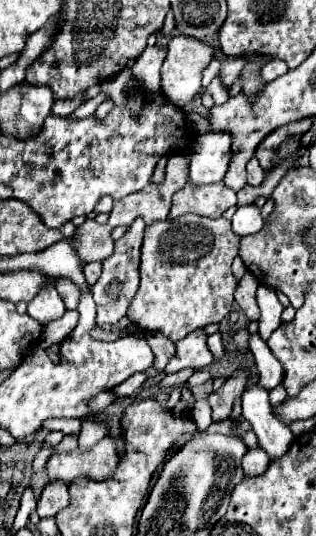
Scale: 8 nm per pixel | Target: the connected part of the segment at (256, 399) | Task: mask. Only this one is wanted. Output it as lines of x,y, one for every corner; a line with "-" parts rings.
250,379
242,395
242,415
252,425
252,431
256,433
258,443
268,453
268,457
278,459
280,455
284,455
284,451
288,451
294,435
274,415
268,395
270,391
266,387

